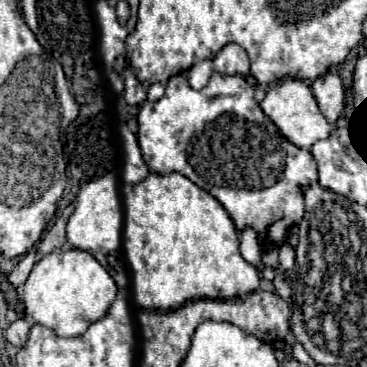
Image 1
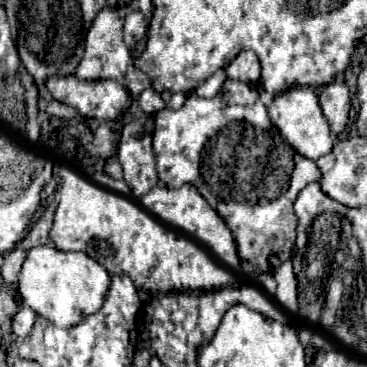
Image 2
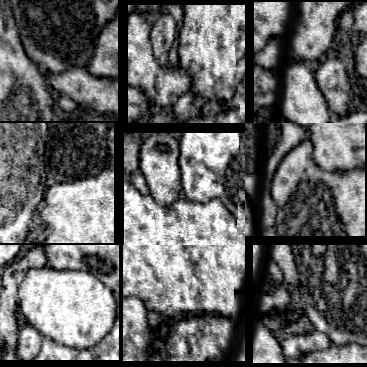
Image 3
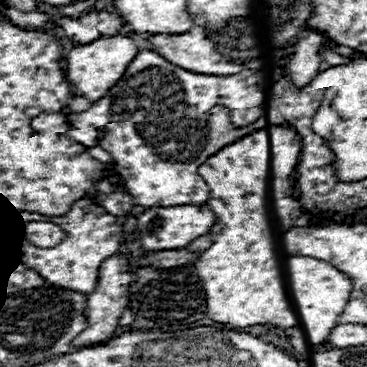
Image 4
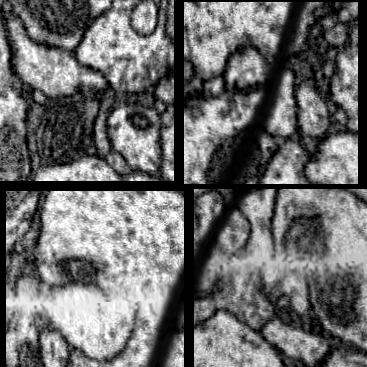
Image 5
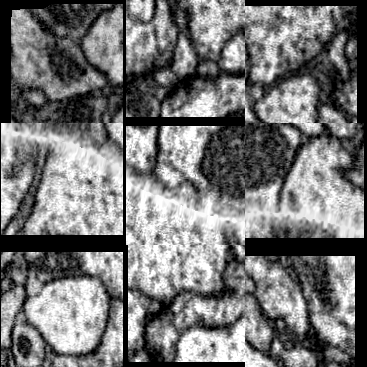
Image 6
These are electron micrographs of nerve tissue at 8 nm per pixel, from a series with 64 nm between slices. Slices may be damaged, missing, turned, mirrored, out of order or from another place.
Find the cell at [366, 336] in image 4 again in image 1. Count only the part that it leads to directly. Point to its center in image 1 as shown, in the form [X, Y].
[18, 334]

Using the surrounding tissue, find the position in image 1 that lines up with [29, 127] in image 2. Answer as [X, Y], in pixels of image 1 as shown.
[58, 105]

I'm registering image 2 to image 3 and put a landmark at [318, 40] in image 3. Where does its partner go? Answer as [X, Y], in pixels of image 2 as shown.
[329, 64]

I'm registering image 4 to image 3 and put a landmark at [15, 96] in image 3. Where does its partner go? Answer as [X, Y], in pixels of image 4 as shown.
[121, 360]

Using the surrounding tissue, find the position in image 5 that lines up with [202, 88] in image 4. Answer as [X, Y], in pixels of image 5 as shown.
[262, 207]

